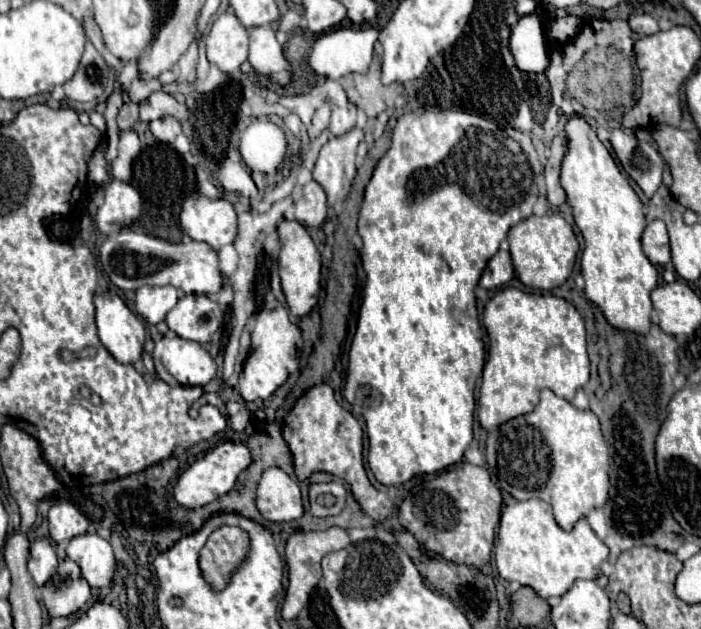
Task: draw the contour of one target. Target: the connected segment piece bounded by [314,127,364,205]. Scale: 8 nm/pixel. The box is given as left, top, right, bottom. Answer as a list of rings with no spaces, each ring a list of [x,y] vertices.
[[[354,127],[342,137],[332,137],[320,149],[314,167],[314,179],[324,187],[330,205],[344,201],[350,191],[352,179],[356,175],[356,149],[362,139],[364,131],[360,127]]]

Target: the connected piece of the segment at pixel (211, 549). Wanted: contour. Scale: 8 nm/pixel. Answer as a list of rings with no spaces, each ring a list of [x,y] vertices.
[[[220,527],[208,537],[200,553],[200,567],[210,585],[216,589],[226,587],[230,573],[248,553],[248,541],[248,535],[238,527]]]

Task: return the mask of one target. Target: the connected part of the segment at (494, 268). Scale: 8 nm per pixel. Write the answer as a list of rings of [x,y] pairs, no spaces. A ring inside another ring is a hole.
[[[500,249],[496,253],[496,257],[492,257],[488,267],[484,269],[480,285],[484,289],[498,289],[498,287],[506,285],[512,277],[514,277],[514,267],[512,267],[510,253],[508,253],[508,249]]]

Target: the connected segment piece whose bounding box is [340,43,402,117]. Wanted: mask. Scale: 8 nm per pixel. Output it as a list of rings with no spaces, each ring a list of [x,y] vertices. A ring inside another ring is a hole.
[[[376,43],[376,51],[374,51],[374,61],[370,67],[368,75],[346,75],[340,79],[348,99],[366,111],[368,117],[376,117],[378,113],[382,113],[390,103],[394,103],[394,99],[402,93],[402,87],[398,85],[388,85],[384,87],[380,83],[380,43]]]

